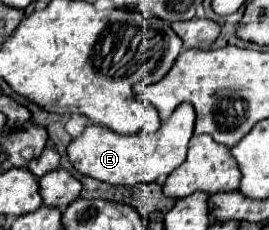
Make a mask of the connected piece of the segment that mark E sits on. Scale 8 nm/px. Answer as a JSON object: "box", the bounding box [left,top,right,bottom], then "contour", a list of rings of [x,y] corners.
{"box":[66,103,194,185],"contour":[[[182,103],[166,123],[160,125],[156,133],[138,135],[114,135],[112,131],[102,131],[102,127],[86,127],[80,137],[72,139],[66,147],[72,167],[86,177],[104,181],[110,185],[140,185],[154,183],[158,177],[170,175],[186,159],[186,147],[194,133],[194,107]]]}

